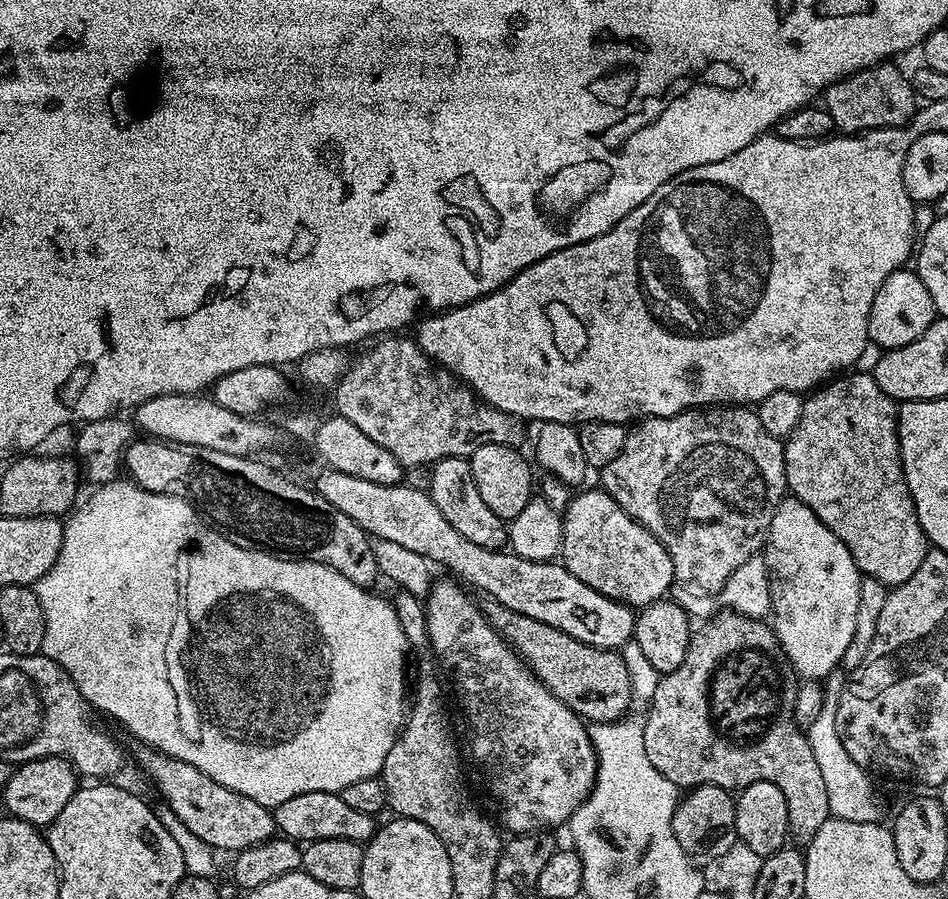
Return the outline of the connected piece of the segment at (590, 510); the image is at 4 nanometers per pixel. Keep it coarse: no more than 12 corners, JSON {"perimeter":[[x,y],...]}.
{"perimeter":[[596,488],[563,509],[559,559],[636,610],[667,597],[670,554]]}

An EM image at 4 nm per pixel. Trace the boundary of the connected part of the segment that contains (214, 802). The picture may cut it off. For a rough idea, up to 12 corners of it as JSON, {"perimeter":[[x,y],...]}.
{"perimeter":[[156,748],[134,758],[165,805],[215,851],[275,835],[275,815]]}

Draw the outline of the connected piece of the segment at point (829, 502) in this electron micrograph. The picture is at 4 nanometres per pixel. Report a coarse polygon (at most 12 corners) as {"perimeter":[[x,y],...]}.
{"perimeter":[[853,371],[804,400],[788,492],[858,571],[906,582],[930,551],[897,401]]}

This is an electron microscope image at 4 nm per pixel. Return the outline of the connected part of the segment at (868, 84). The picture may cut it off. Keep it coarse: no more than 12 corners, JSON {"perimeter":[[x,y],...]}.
{"perimeter":[[885,62],[822,93],[844,134],[903,128],[912,81]]}

